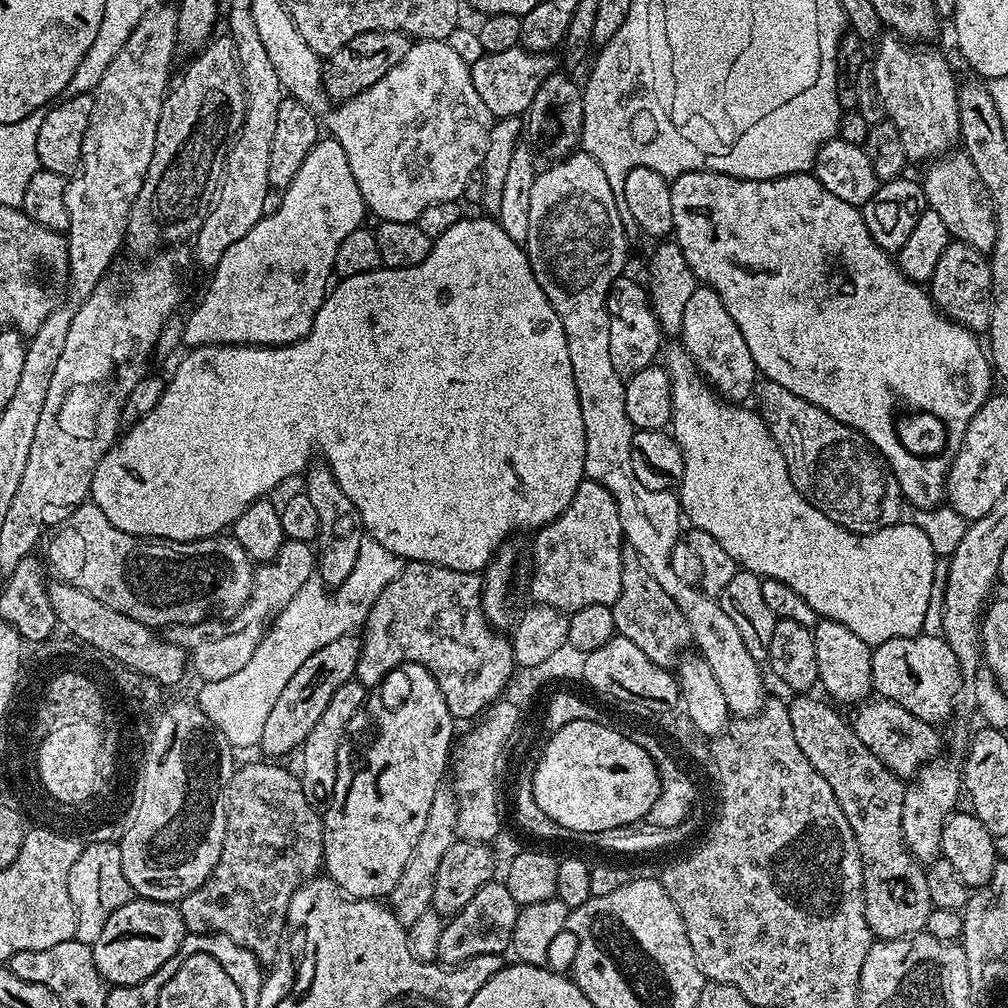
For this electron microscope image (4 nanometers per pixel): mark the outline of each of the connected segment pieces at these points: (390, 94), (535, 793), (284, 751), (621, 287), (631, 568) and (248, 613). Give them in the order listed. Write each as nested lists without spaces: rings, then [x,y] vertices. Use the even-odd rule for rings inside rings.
[[[416,40],[406,54],[406,58],[402,58],[402,62],[398,62],[398,66],[394,66],[394,70],[390,70],[390,74],[386,74],[386,78],[382,78],[378,82],[374,82],[374,86],[362,90],[362,94],[337,103],[333,107],[336,109],[328,116],[328,128],[332,131],[329,133],[340,143],[342,150],[346,150],[346,158],[350,158],[350,170],[354,170],[354,182],[358,182],[358,190],[362,190],[364,207],[371,215],[372,212],[376,215],[377,221],[415,222],[422,214],[422,210],[426,210],[426,206],[434,206],[438,202],[460,200],[467,193],[470,178],[477,175],[478,169],[484,163],[494,118],[490,114],[490,110],[486,110],[486,102],[482,102],[482,98],[478,98],[478,90],[474,90],[469,61],[467,59],[464,61],[450,45],[451,43],[443,40]]]
[[[576,721],[563,726],[549,738],[534,770],[531,798],[536,800],[543,814],[569,833],[611,830],[645,819],[660,793],[660,775],[650,754],[636,738],[623,736],[618,729],[607,726],[607,723],[598,721]]]
[[[353,634],[334,638],[334,642],[326,642],[302,666],[294,673],[294,678],[286,682],[286,687],[282,694],[278,694],[278,702],[274,702],[274,707],[270,709],[270,714],[266,717],[266,727],[262,730],[259,751],[264,751],[268,758],[284,758],[303,745],[306,734],[314,730],[318,718],[322,718],[326,706],[330,706],[330,698],[338,686],[342,686],[356,675],[358,666],[358,654],[360,653],[361,637]]]
[[[621,274],[610,286],[608,291],[608,321],[610,322],[610,363],[614,365],[614,370],[625,378],[638,374],[638,370],[646,370],[657,363],[656,355],[660,352],[660,340],[662,341],[662,331],[659,319],[653,308],[652,297],[649,289],[643,283],[631,280],[628,274]]]
[[[625,547],[622,554],[622,590],[611,607],[616,632],[630,639],[634,646],[658,666],[671,669],[693,643],[690,626],[673,599],[658,586],[654,576],[649,573],[638,550]]]
[[[285,539],[275,558],[255,569],[250,598],[235,614],[227,618],[209,618],[201,624],[173,624],[167,629],[166,638],[186,649],[191,667],[194,672],[196,668],[201,681],[230,678],[230,674],[238,674],[238,670],[250,662],[250,654],[254,654],[274,617],[288,605],[294,594],[298,594],[298,590],[302,590],[302,586],[306,586],[315,572],[313,545]]]

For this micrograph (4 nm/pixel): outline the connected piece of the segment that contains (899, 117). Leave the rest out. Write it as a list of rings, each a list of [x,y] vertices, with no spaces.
[[[895,34],[881,35],[876,48],[876,65],[871,65],[876,94],[901,135],[908,151],[909,161],[931,161],[951,153],[961,143],[958,80],[952,77],[952,68],[940,52],[931,52],[928,46],[909,46]]]

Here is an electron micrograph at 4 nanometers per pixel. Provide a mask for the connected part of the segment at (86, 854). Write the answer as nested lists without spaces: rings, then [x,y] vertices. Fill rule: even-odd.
[[[85,843],[74,866],[70,866],[68,889],[76,915],[75,939],[91,945],[98,938],[98,934],[102,934],[110,914],[114,914],[118,906],[126,906],[126,902],[134,896],[130,882],[126,882],[126,874],[122,874],[120,845]]]

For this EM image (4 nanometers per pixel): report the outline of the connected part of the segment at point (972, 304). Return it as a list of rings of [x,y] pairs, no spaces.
[[[949,243],[930,281],[930,295],[936,307],[955,324],[977,334],[987,333],[992,321],[992,275],[988,261],[989,257],[971,244]]]

